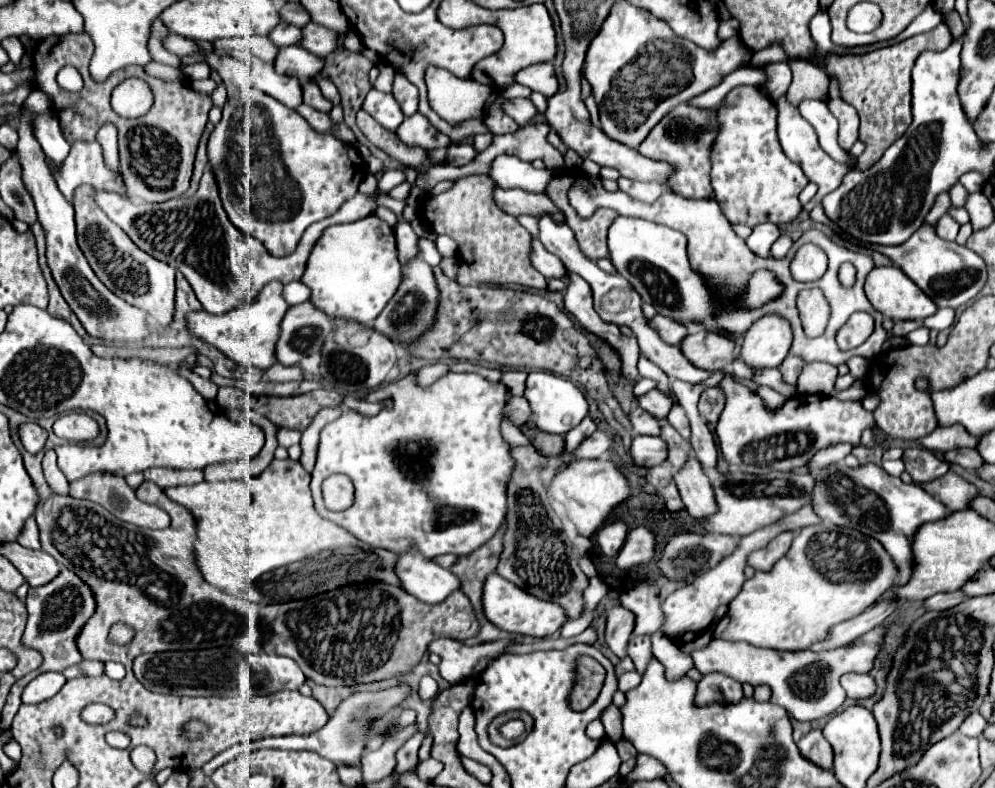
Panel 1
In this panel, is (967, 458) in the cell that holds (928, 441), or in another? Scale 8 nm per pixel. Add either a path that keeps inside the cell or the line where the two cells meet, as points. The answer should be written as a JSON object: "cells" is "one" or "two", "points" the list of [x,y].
{"cells":"two","points":[[941,454],[948,452],[949,450],[956,450],[957,448],[975,449]]}

